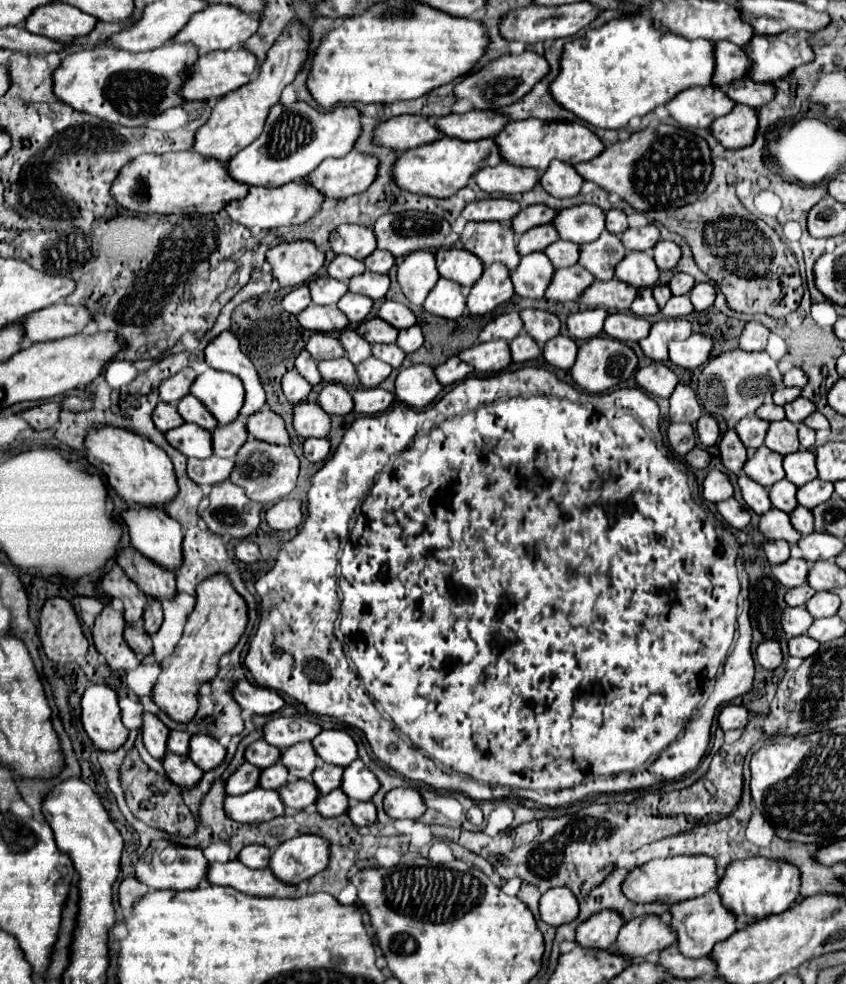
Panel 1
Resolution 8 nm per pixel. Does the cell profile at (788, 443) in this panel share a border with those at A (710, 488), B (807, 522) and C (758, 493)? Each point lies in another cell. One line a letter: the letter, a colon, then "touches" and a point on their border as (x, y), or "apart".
A: apart
B: apart
C: apart

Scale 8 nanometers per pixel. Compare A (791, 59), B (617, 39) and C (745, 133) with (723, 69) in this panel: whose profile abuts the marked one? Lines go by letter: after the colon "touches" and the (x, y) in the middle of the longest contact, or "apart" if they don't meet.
A: touches (748, 59)
B: touches (715, 62)
C: apart

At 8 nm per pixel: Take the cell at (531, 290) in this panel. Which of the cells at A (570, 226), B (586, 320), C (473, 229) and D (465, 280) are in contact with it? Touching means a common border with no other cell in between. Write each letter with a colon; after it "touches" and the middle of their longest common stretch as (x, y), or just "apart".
A: apart
B: apart
C: touches (517, 265)
D: apart

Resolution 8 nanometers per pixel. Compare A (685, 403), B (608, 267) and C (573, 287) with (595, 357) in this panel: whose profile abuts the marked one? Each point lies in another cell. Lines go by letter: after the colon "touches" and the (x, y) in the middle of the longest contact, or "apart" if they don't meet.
A: apart
B: apart
C: apart

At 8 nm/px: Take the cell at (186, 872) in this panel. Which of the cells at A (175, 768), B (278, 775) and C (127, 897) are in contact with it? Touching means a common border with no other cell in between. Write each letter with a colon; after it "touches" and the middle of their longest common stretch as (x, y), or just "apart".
A: apart
B: apart
C: touches (142, 882)

